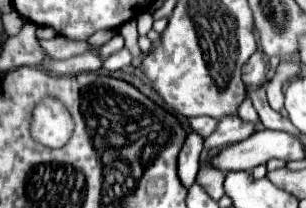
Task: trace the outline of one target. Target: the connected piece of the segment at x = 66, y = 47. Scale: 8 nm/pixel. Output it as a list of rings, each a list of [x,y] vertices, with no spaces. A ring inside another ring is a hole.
[[[60,37],[50,40],[38,40],[41,47],[54,59],[64,60],[79,55],[89,50],[89,45],[84,41],[69,41]]]

